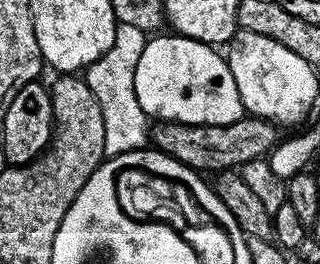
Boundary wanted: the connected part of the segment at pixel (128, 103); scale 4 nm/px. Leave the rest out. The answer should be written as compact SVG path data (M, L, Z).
M117 23L110 50L86 69L88 85L102 110L102 126L106 126L105 157L139 152L149 143L150 117L142 110L134 90L134 70L138 70L138 58L142 58L145 43L146 33L138 30L138 26Z

